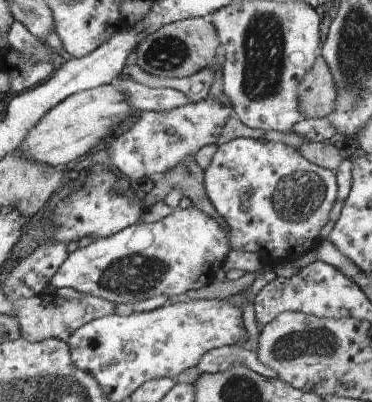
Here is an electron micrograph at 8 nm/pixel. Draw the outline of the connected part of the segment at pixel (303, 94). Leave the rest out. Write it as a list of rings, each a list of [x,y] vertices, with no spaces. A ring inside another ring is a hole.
[[[321,55],[298,86],[299,106],[304,119],[325,118],[335,108],[335,80]]]

